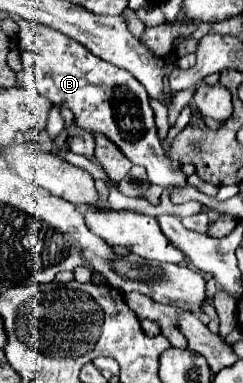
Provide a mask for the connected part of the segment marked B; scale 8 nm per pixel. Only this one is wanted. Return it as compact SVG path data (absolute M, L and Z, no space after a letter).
M17 19L17 25L17 47L25 73L35 75L37 89L51 103L71 109L79 129L101 133L111 139L131 163L147 169L151 183L161 185L167 191L187 185L187 175L183 173L181 163L171 161L161 147L155 127L155 113L149 105L145 87L129 71L91 55L91 51L87 51L81 43L43 23Z

